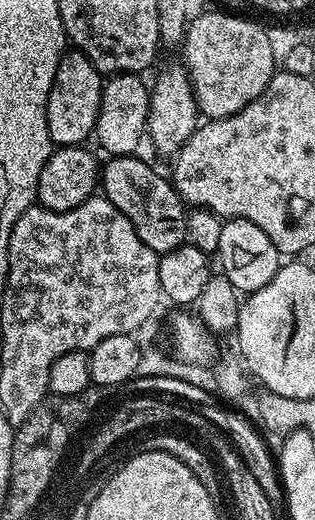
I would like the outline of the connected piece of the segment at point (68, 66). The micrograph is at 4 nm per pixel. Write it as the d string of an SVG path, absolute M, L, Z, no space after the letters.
M69 48L64 51L55 68L55 80L47 96L47 128L54 147L80 146L90 141L97 128L97 117L101 111L101 88L103 76L91 64L81 50Z

